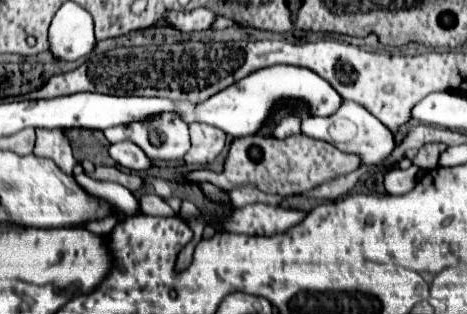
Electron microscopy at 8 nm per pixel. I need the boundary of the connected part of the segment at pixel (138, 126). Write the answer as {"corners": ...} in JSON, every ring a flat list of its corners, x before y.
{"corners":[[161,112,161,116,145,122,107,128,105,136,109,142,165,142,165,154,173,154,173,160,181,160,191,148,187,124,175,112]]}

